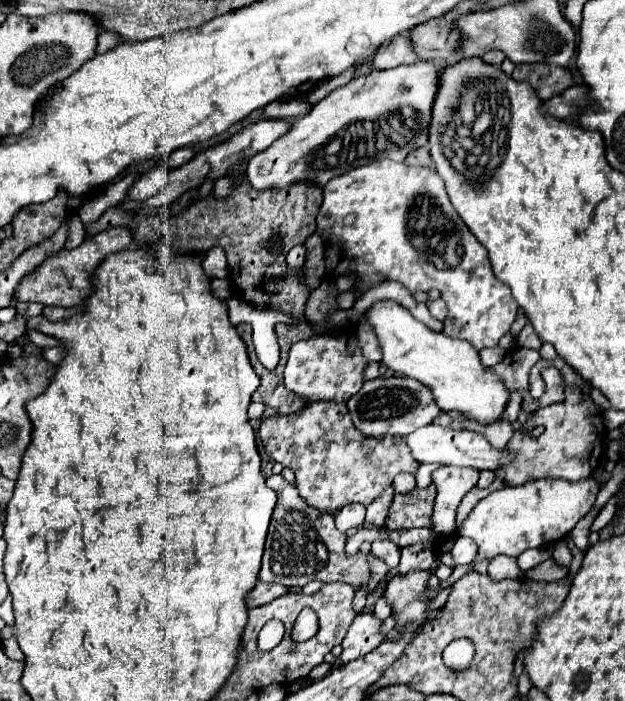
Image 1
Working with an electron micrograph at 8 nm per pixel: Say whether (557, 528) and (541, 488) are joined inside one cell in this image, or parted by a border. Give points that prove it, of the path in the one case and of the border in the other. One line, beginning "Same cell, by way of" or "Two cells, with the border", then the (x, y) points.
Same cell, by way of (549, 507)

